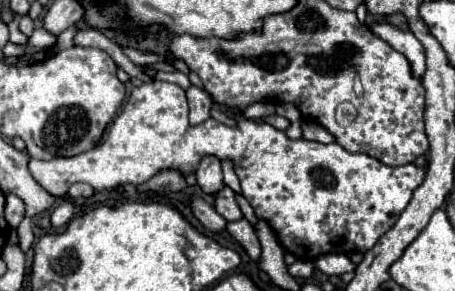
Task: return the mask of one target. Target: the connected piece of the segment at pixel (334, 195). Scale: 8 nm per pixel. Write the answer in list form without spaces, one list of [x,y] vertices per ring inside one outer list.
[[[149,82],[131,90],[127,104],[121,114],[111,124],[109,136],[103,144],[97,144],[89,152],[77,154],[73,158],[53,158],[53,160],[35,160],[31,158],[29,170],[33,178],[51,194],[65,196],[69,186],[75,182],[91,184],[95,190],[113,190],[123,184],[143,184],[161,170],[177,170],[187,176],[199,168],[199,162],[205,156],[215,156],[219,160],[231,160],[235,174],[241,182],[241,192],[247,202],[253,206],[255,214],[271,226],[287,252],[299,260],[315,260],[321,254],[351,254],[355,250],[367,252],[377,240],[397,222],[405,206],[409,204],[413,190],[421,186],[425,178],[425,168],[415,164],[405,164],[391,168],[367,154],[347,152],[337,142],[319,144],[311,140],[291,140],[285,132],[273,128],[267,122],[237,118],[237,126],[225,126],[213,118],[189,126],[189,106],[185,90],[169,82]]]

